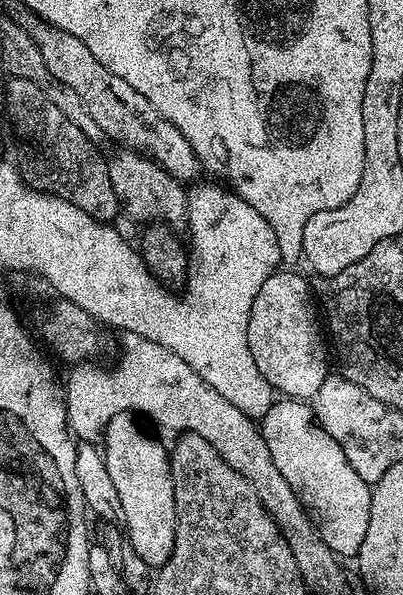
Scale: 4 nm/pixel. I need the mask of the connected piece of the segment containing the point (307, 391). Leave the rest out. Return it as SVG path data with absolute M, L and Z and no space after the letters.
M278 269L274 271L271 277L267 277L267 281L263 281L259 293L255 293L247 321L247 345L251 349L251 357L255 357L255 369L263 373L263 377L272 385L274 392L290 399L309 401L317 394L318 385L331 374L331 368L329 368L331 355L330 352L329 355L325 352L327 339L323 334L322 324L319 322L314 288L303 276L296 275L293 271L296 270Z

